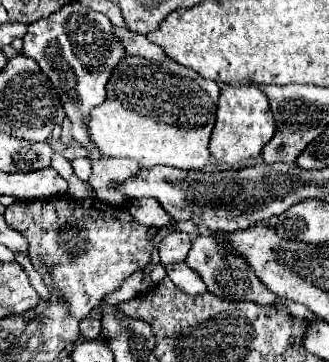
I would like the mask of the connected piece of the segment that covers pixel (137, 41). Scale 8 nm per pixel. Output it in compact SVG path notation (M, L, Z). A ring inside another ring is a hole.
M113 27L113 33L119 39L119 43L123 45L123 49L125 49L127 55L137 55L137 57L155 59L155 61L165 61L167 59L163 55L161 47L155 47L155 43L151 43L145 35L131 33L125 27Z

